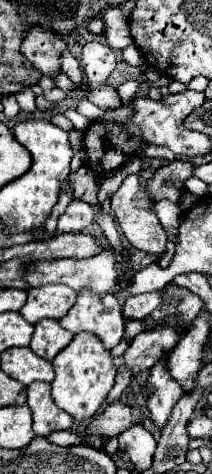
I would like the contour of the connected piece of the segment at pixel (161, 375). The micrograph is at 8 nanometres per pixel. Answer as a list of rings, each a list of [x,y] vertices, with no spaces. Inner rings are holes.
[[[159,359],[153,365],[153,369],[149,371],[145,393],[147,393],[147,409],[149,409],[153,423],[163,427],[167,423],[175,403],[183,395],[181,387],[177,387],[177,383],[173,383],[173,377],[169,375],[169,371],[165,371],[165,359]]]

